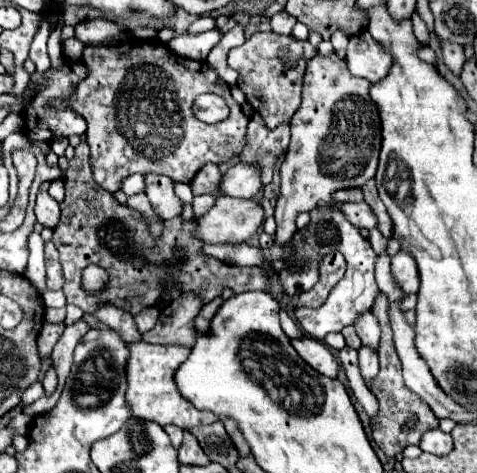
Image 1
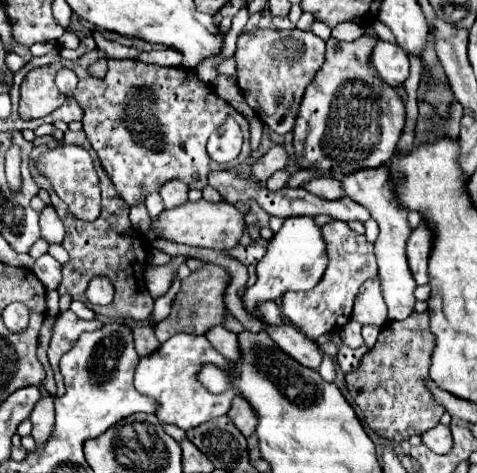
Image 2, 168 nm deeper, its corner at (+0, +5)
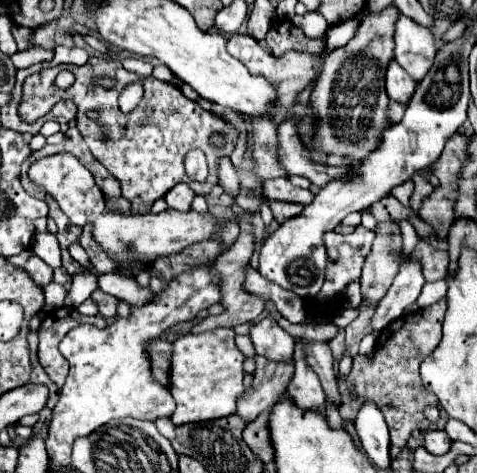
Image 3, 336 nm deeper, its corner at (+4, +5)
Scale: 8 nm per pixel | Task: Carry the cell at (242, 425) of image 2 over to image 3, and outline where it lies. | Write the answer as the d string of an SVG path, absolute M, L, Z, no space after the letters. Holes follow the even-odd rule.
M255 355L253 383L237 399L237 415L245 423L251 423L261 413L269 411L271 405L279 399L279 393L285 393L293 371L293 365L283 365Z

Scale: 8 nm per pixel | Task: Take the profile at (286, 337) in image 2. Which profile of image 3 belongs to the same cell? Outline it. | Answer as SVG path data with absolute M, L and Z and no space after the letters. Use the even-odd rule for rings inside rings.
M265 317L257 321L251 329L251 341L255 345L255 351L271 361L283 361L293 363L293 345L295 339L277 325L275 319Z

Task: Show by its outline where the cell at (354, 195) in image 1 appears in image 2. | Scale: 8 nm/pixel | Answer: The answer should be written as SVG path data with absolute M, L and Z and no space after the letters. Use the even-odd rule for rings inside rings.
M319 177L309 183L303 183L303 189L307 189L311 195L327 199L327 201L335 201L345 195L339 179L333 179L333 177Z

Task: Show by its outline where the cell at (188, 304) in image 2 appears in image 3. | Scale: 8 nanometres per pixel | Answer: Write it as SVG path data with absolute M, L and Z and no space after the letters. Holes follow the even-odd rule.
M239 233L237 241L231 245L231 249L223 255L219 255L219 259L215 261L215 265L211 267L211 273L215 277L219 277L219 289L221 289L221 305L223 305L223 313L221 315L209 315L205 317L203 321L199 321L197 325L191 327L191 333L205 333L205 331L213 331L213 329L219 329L219 327L237 327L241 323L247 323L247 321L255 321L259 317L259 313L263 311L265 303L263 301L255 301L255 297L251 297L249 293L243 291L243 279L245 279L245 273L243 273L243 265L247 265L247 261L251 261L251 253L253 253L253 235L251 233Z

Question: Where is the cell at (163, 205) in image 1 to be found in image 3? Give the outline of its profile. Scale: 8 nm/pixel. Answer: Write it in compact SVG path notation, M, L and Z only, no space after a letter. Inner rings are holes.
M179 183L165 195L165 201L175 211L187 211L187 209L191 209L193 197L195 197L195 193L185 183Z

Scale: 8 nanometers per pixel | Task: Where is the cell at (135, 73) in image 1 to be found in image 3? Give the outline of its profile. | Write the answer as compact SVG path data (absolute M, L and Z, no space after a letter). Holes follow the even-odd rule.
M91 57L81 67L77 67L77 65L65 65L65 67L75 73L75 83L65 91L55 87L55 75L61 71L61 65L41 69L39 73L33 73L25 79L23 97L19 103L19 117L21 117L21 121L35 123L45 113L49 113L57 101L71 99L79 109L77 129L81 131L81 135L83 135L87 147L91 149L91 153L95 155L95 159L101 161L109 169L109 173L121 183L123 197L131 203L133 215L149 213L155 199L163 197L167 193L167 189L175 187L177 183L187 183L197 195L209 195L209 191L215 185L219 185L217 169L219 169L221 157L217 157L217 151L209 145L209 135L219 131L219 133L225 133L233 143L237 143L239 129L233 123L225 121L223 117L219 117L211 111L205 111L203 107L199 107L197 101L187 99L181 93L181 89L177 89L175 85L171 85L167 81L159 81L155 77L139 77L137 73L123 69L121 63L117 63L117 61ZM99 77L113 79L113 87L105 89L103 85L95 83L95 79L99 79ZM137 79L145 87L143 101L131 113L123 113L117 105L117 97L127 83L137 81ZM89 109L99 109L101 115L97 121L87 117ZM191 149L201 149L207 155L209 177L203 183L191 181L185 173L183 159L185 159L185 153Z

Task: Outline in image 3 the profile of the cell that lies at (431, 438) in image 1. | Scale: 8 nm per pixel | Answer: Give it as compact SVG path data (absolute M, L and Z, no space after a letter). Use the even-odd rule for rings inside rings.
M435 429L435 431L425 433L425 449L427 451L431 451L435 455L443 455L443 453L447 453L449 447L451 447L451 439L445 431Z

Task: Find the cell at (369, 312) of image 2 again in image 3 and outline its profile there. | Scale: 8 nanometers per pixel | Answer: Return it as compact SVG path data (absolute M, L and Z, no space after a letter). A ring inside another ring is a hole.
M393 221L379 223L375 227L375 241L361 275L361 295L365 305L377 305L389 291L395 273L399 273L399 249L401 249L401 231Z

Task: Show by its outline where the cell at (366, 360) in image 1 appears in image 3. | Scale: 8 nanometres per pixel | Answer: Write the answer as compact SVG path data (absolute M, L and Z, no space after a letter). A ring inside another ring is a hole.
M413 261L403 263L391 289L387 291L387 297L383 297L383 301L379 301L379 305L375 309L375 315L371 319L373 333L379 333L391 321L399 319L403 315L405 307L409 307L411 303L417 301L423 285L425 285L425 281L423 281L419 265L415 265Z

